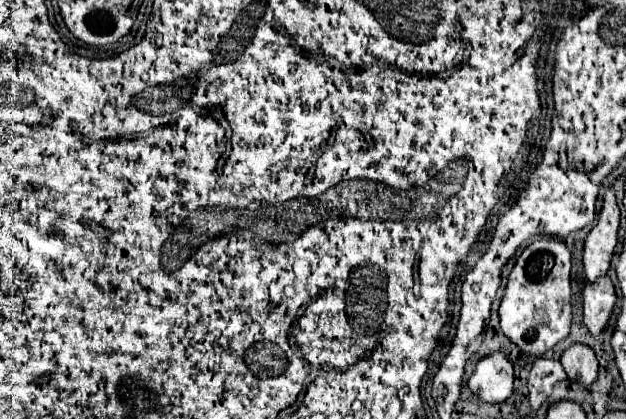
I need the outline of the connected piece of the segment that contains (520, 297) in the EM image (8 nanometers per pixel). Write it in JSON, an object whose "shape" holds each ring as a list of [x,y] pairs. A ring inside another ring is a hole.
{"shape":[[[535,240],[519,254],[507,276],[505,294],[499,306],[499,324],[505,336],[529,354],[545,354],[559,340],[567,338],[571,326],[571,254],[561,240]]]}

